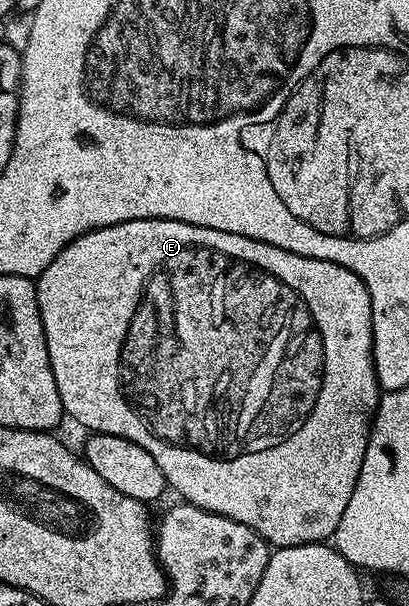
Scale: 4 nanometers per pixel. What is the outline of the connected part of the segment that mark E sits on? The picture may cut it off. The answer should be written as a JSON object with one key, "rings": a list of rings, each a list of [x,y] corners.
{"rings":[[[137,219],[77,235],[54,258],[52,265],[48,265],[48,269],[44,269],[44,273],[38,276],[36,286],[40,317],[44,325],[44,337],[48,345],[48,357],[52,365],[52,373],[56,377],[56,389],[60,389],[62,410],[69,418],[71,415],[80,426],[87,427],[87,432],[124,437],[128,441],[140,445],[140,449],[148,449],[148,453],[152,453],[153,459],[156,460],[156,465],[160,465],[160,473],[164,473],[167,484],[173,490],[175,487],[182,494],[179,496],[185,502],[196,505],[205,511],[228,517],[232,521],[240,521],[240,525],[248,525],[248,529],[256,529],[256,533],[260,533],[260,537],[264,537],[271,548],[320,543],[333,536],[336,525],[340,525],[340,517],[344,517],[344,509],[348,506],[349,499],[352,498],[352,489],[356,489],[356,477],[360,477],[360,465],[364,465],[364,453],[368,449],[370,424],[374,422],[374,410],[378,407],[380,398],[378,378],[374,372],[374,350],[372,349],[372,301],[368,289],[359,275],[332,261],[304,257],[300,253],[288,253],[288,249],[280,249],[276,245],[268,245],[264,241],[256,241],[236,233],[188,225],[184,221],[176,221],[175,219]]]}

